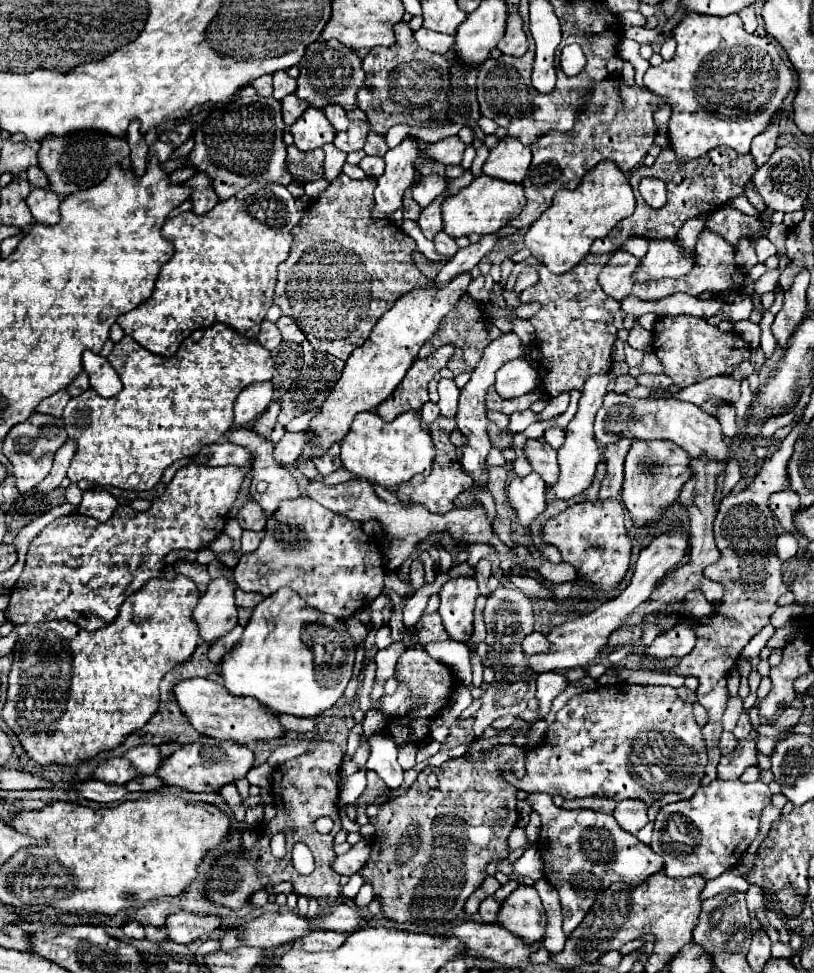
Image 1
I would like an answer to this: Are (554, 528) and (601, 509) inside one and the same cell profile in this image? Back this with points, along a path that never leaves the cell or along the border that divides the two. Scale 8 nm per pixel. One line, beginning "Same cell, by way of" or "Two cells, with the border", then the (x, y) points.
Same cell, by way of (554, 530)

